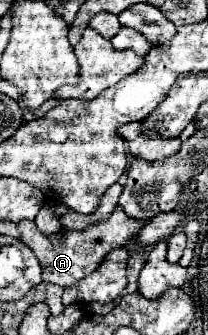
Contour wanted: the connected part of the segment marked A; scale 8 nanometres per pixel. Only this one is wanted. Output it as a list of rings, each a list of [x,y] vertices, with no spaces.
[[[116,206],[116,210],[112,212],[112,216],[108,220],[88,226],[84,232],[62,230],[62,232],[46,238],[44,234],[38,232],[34,222],[20,222],[18,224],[18,228],[22,230],[22,242],[26,242],[26,246],[30,246],[30,250],[36,254],[36,258],[42,264],[42,280],[50,282],[50,284],[64,286],[64,288],[72,286],[80,278],[92,274],[112,250],[122,248],[132,238],[136,238],[138,232],[142,230],[142,226],[144,226],[142,220],[134,220],[134,218],[126,216],[120,206]]]

